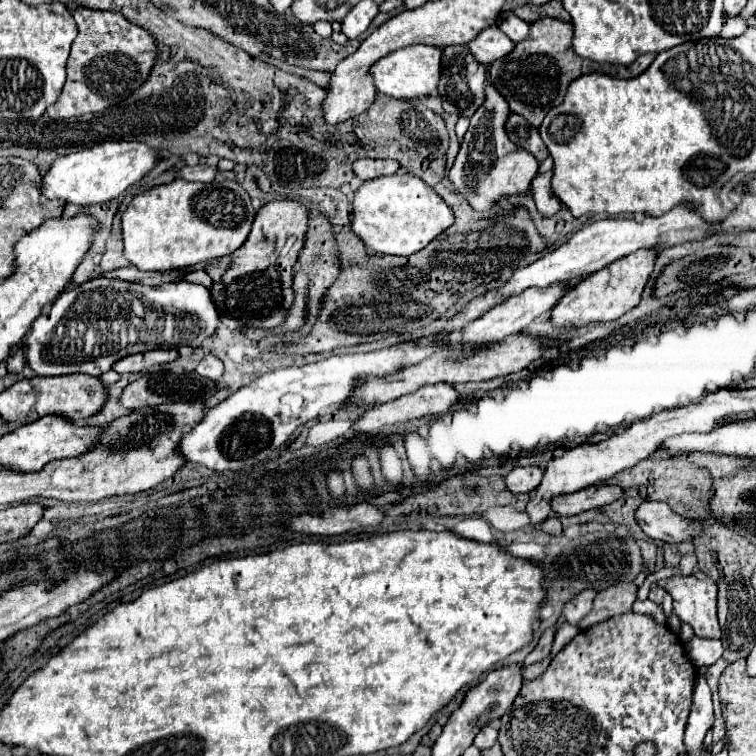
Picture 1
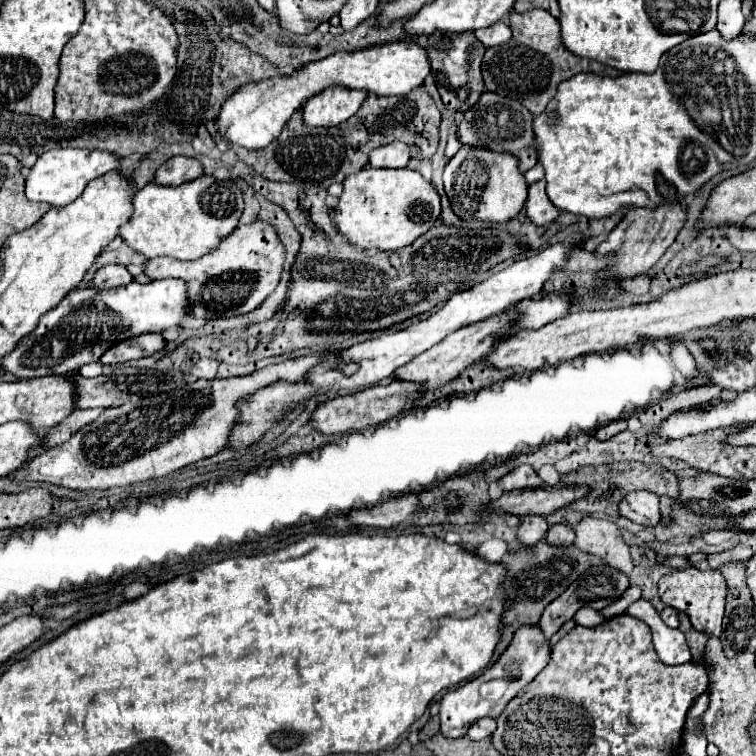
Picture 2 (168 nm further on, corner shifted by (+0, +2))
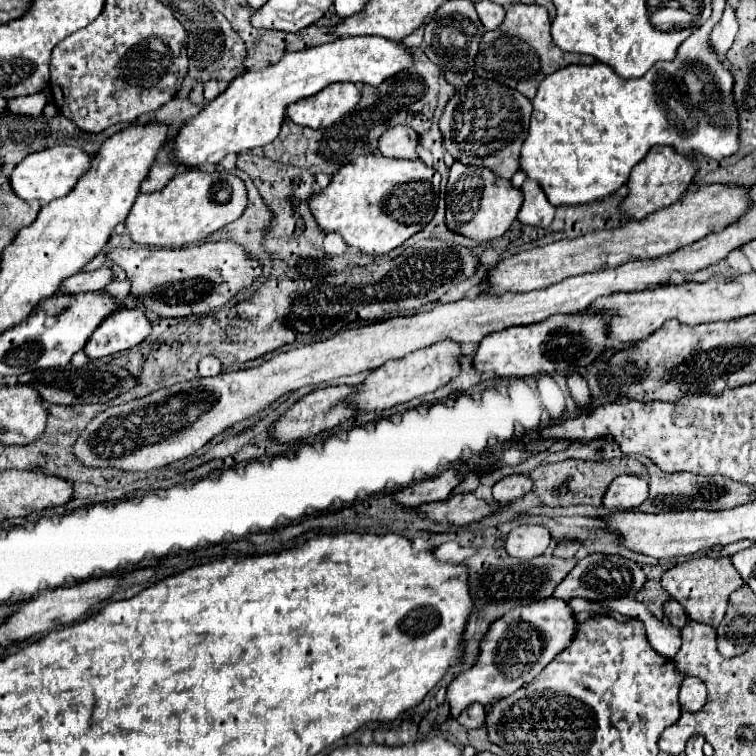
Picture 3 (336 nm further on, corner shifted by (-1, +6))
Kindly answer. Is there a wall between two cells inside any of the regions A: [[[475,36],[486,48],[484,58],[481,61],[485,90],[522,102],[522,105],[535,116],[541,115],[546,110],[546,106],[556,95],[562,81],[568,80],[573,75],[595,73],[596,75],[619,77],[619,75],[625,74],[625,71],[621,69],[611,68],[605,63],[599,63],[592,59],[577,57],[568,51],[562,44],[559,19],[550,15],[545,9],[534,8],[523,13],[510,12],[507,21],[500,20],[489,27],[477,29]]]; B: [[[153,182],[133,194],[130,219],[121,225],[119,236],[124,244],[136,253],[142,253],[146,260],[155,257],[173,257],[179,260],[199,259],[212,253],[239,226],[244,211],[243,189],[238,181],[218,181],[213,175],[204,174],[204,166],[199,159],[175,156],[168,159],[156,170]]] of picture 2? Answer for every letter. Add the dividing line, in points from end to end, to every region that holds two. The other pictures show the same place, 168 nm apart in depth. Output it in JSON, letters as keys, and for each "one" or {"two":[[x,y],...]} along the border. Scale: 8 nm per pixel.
{"A":{"two":[[507,20],[511,36],[507,41],[491,46],[486,50]]},"B":{"two":[[203,174],[192,180],[175,185],[153,182]]}}

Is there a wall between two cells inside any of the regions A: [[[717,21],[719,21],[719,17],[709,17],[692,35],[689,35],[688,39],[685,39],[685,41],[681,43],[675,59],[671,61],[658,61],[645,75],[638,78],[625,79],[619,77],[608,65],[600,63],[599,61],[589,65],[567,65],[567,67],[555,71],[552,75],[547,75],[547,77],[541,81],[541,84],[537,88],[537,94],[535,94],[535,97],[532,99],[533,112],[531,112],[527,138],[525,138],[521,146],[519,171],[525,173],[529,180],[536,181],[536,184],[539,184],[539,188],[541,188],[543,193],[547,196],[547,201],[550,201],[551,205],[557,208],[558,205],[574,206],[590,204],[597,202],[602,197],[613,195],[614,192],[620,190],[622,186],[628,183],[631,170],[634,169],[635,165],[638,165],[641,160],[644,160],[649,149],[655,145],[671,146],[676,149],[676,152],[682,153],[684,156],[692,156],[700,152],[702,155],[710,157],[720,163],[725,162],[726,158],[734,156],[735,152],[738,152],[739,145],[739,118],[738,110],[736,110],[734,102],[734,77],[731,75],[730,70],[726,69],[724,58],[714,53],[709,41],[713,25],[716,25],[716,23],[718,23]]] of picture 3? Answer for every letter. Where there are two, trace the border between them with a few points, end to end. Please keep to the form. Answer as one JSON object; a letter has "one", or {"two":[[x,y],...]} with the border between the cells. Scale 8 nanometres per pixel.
{"A":"one"}

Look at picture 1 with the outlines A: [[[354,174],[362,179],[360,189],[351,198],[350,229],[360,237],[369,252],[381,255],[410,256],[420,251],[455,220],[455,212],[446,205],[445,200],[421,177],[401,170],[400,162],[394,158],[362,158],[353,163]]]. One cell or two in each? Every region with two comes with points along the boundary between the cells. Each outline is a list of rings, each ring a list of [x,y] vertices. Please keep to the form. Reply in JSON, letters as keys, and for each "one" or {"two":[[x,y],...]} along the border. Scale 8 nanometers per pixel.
{"A":{"two":[[401,171],[367,178],[364,181]]}}

